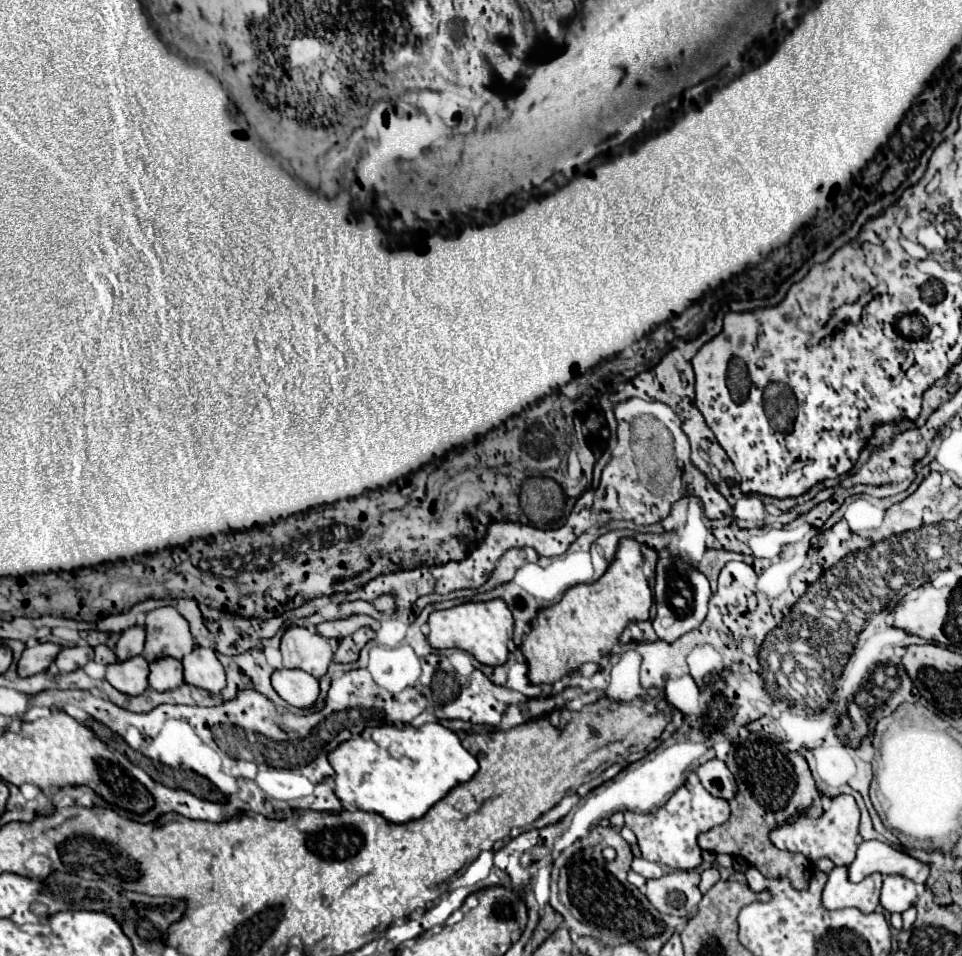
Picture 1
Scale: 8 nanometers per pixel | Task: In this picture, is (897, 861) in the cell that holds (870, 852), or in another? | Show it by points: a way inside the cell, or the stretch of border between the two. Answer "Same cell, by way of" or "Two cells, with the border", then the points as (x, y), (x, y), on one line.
Same cell, by way of (884, 854)

